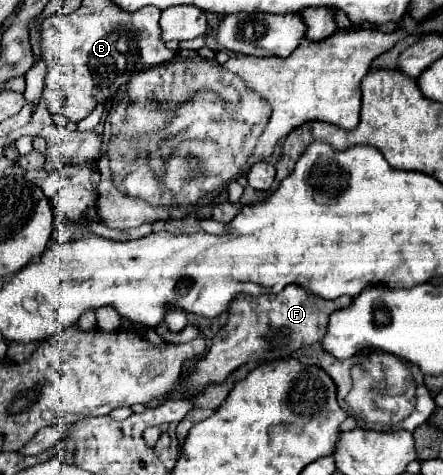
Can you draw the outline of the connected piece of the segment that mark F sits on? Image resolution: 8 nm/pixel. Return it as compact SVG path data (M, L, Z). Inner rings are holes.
M290 284L280 294L260 294L248 296L240 294L230 302L228 322L212 338L212 348L208 354L196 362L190 374L188 396L202 390L210 382L224 382L232 370L248 362L268 362L284 360L288 354L300 350L302 346L312 346L322 342L328 330L328 318L334 310L350 306L350 296L340 296L336 300L316 298L302 286Z

